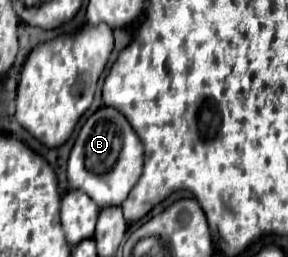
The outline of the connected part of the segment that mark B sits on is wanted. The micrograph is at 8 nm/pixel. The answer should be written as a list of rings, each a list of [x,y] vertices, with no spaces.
[[[113,107],[97,109],[81,127],[67,161],[69,187],[87,193],[101,209],[121,205],[143,169],[143,145],[123,113]]]

